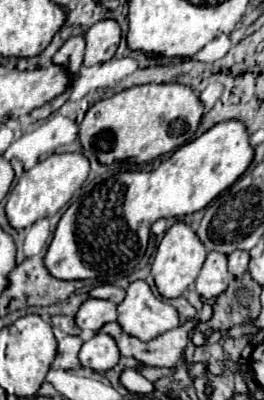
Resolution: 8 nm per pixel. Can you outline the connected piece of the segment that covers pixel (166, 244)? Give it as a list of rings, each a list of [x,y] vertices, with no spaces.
[[[182,221],[174,223],[168,233],[164,235],[164,239],[158,245],[154,263],[152,263],[152,275],[154,275],[154,283],[158,287],[158,293],[164,299],[172,299],[172,297],[180,297],[198,277],[204,261],[206,261],[206,247],[202,245],[202,241],[198,239],[198,235],[194,233],[194,229]]]

